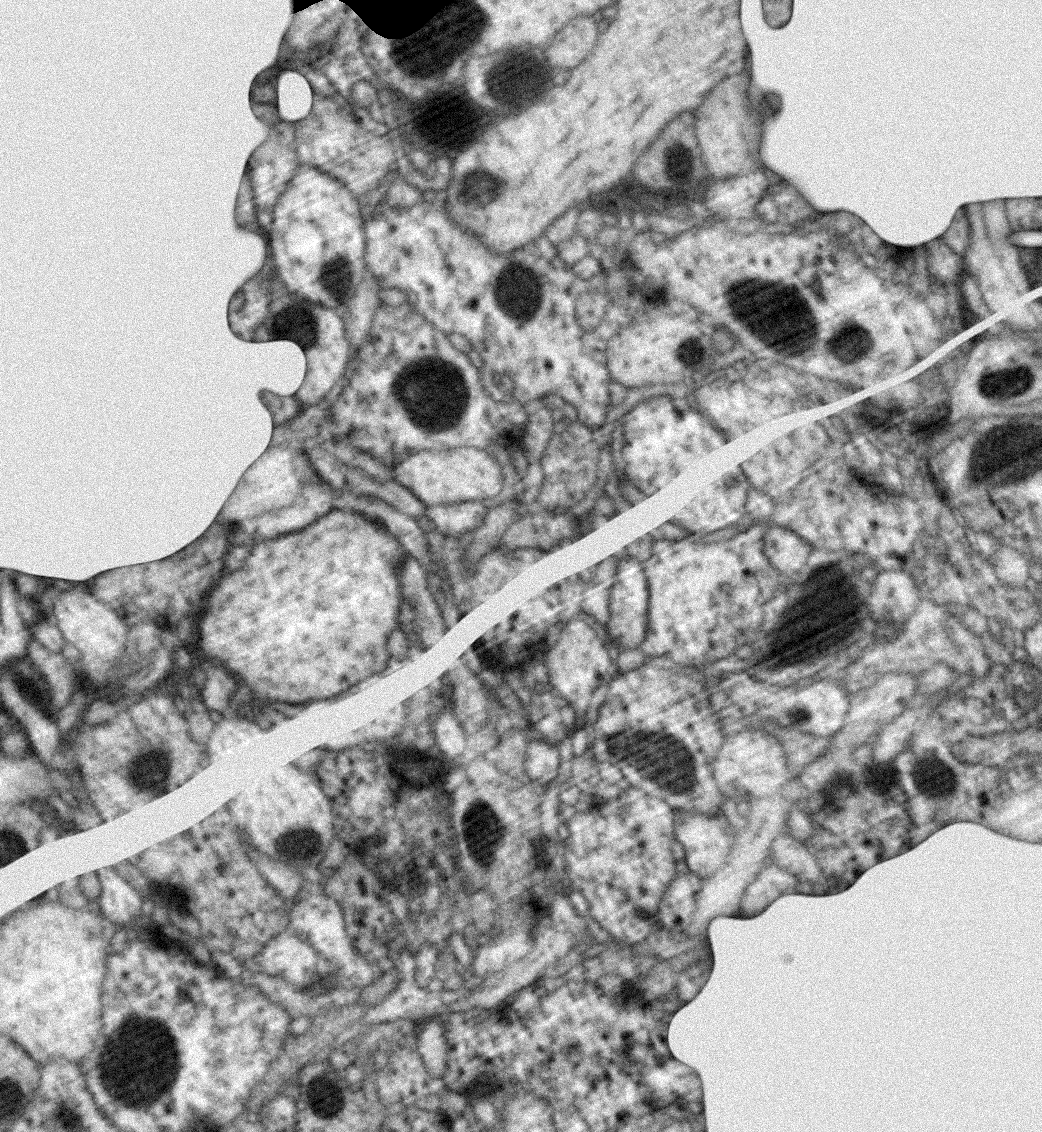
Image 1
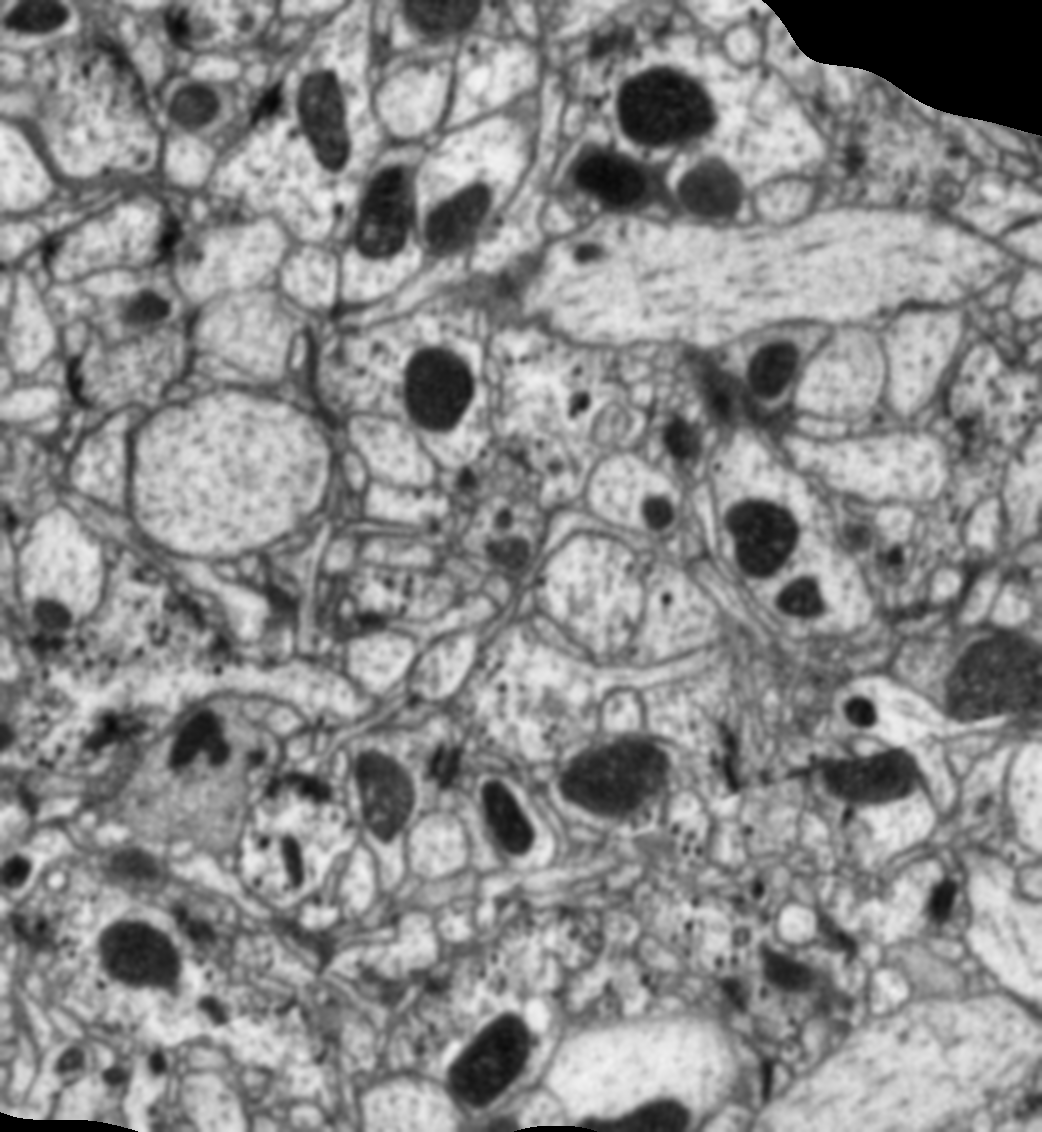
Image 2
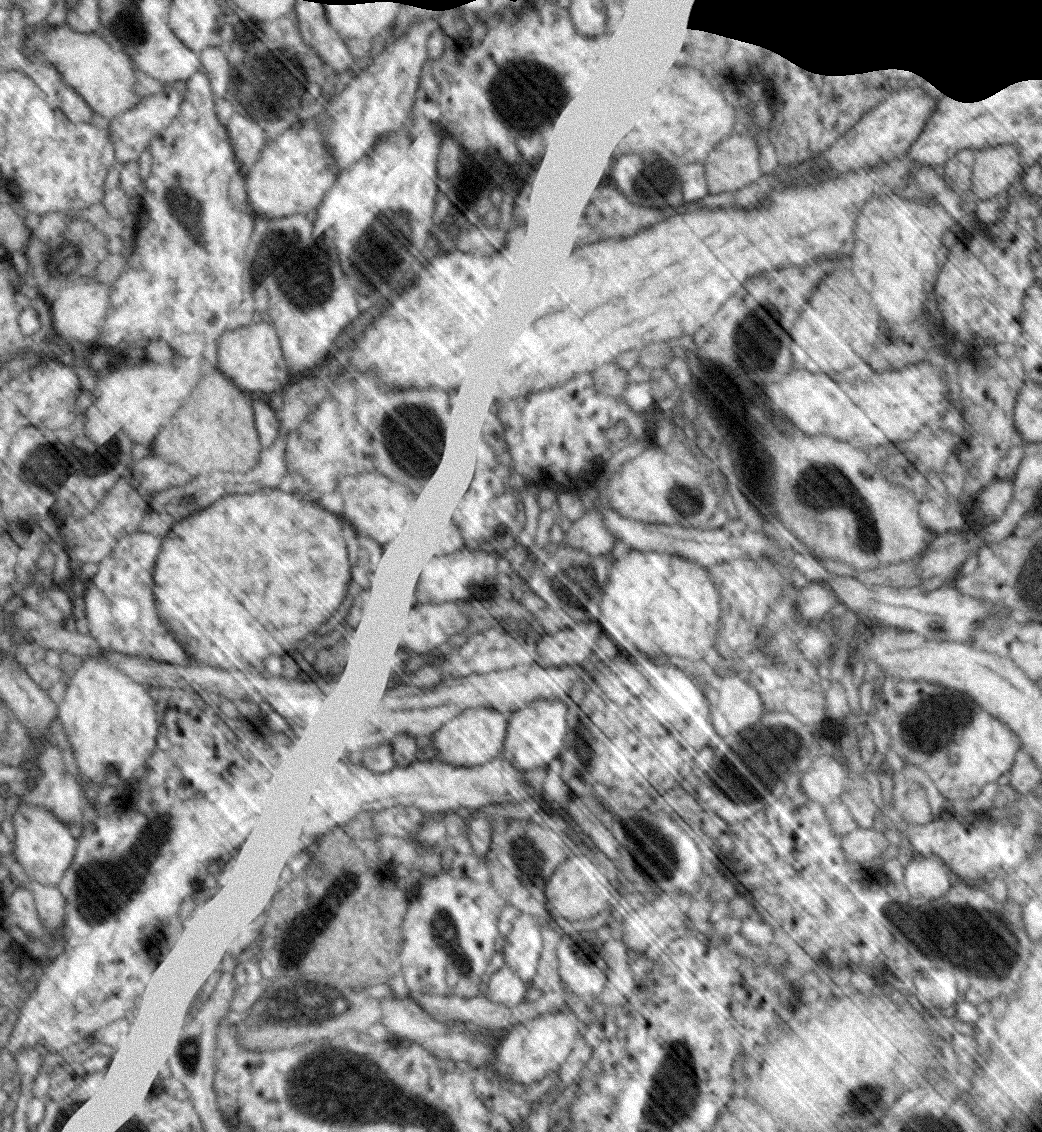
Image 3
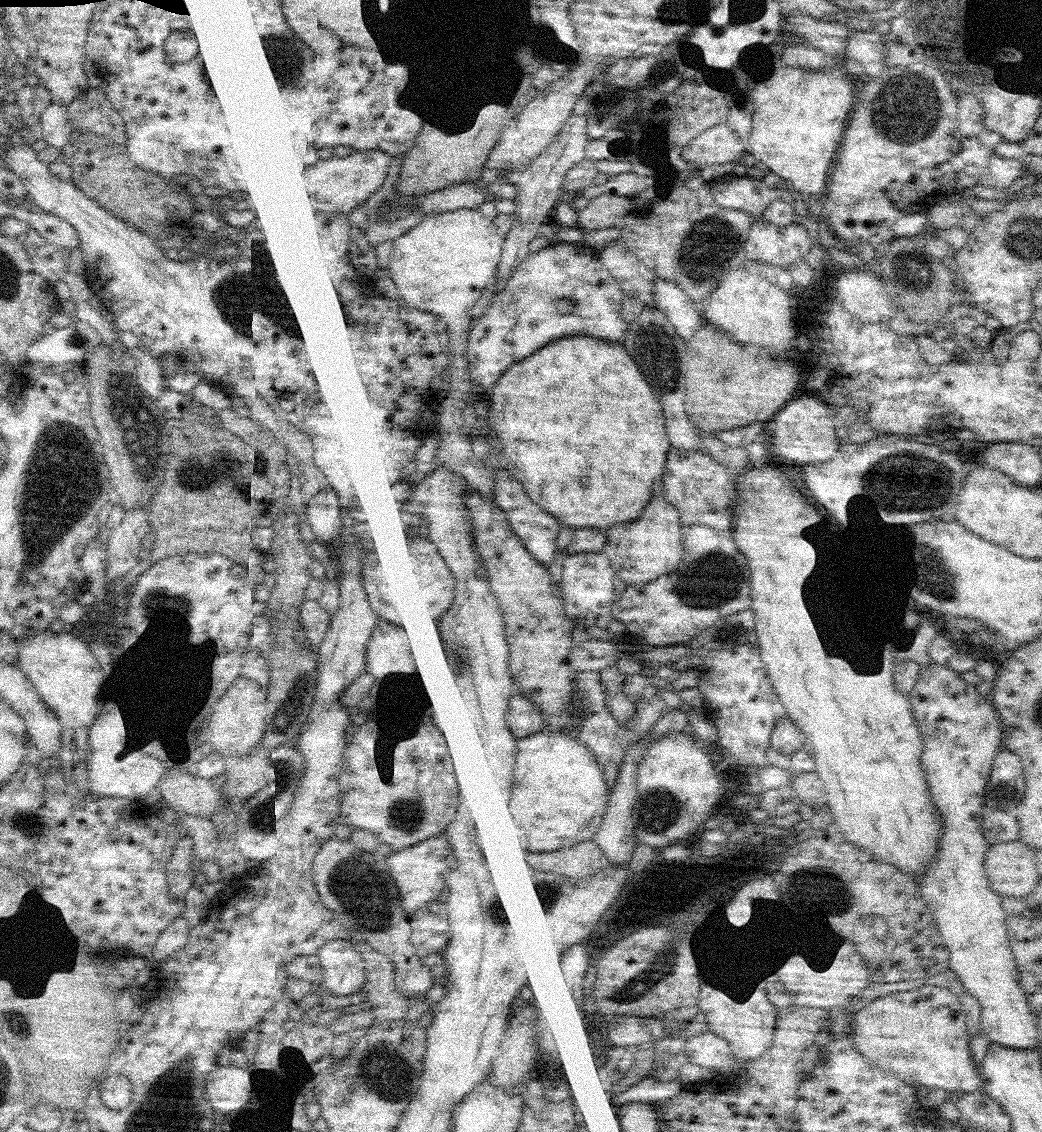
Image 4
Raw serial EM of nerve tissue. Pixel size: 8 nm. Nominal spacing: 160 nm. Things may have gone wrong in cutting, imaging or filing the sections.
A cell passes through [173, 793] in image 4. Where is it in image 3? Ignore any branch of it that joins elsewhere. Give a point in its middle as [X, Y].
[642, 927]

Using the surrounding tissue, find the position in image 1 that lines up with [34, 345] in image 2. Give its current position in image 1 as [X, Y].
[90, 620]

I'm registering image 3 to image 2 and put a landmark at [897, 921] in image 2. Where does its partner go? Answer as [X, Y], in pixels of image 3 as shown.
[1021, 847]

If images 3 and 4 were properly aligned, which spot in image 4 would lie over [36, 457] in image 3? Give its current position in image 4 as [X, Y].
[724, 232]

